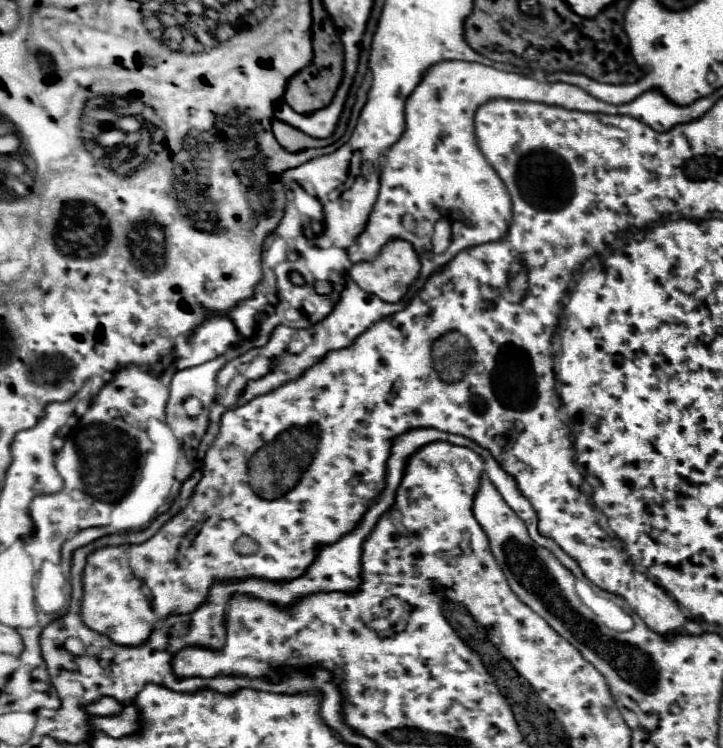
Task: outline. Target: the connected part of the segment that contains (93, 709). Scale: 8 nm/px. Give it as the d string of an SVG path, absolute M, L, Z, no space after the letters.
M100 699L98 703L92 703L88 711L90 715L114 715L114 711L118 711L118 703L114 703L114 699Z

